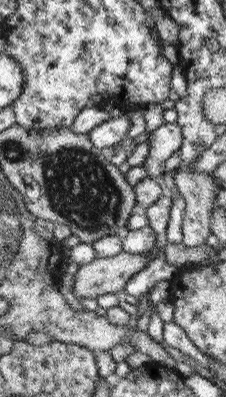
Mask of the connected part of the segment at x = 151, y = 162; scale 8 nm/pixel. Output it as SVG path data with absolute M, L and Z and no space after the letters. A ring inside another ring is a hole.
M174 123L158 126L147 138L148 156L140 164L146 171L146 176L154 178L162 174L162 163L176 152L181 144L180 128Z

